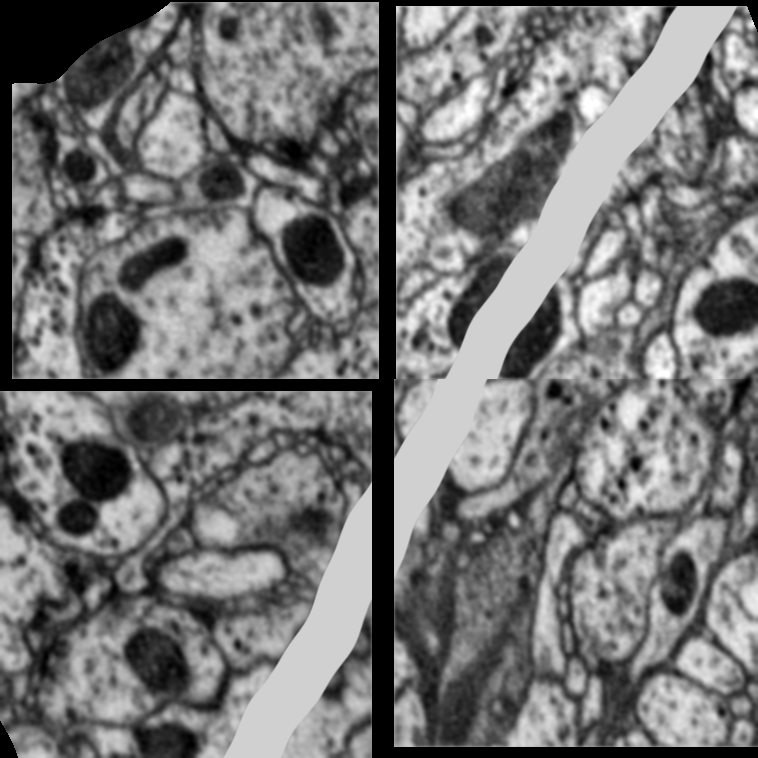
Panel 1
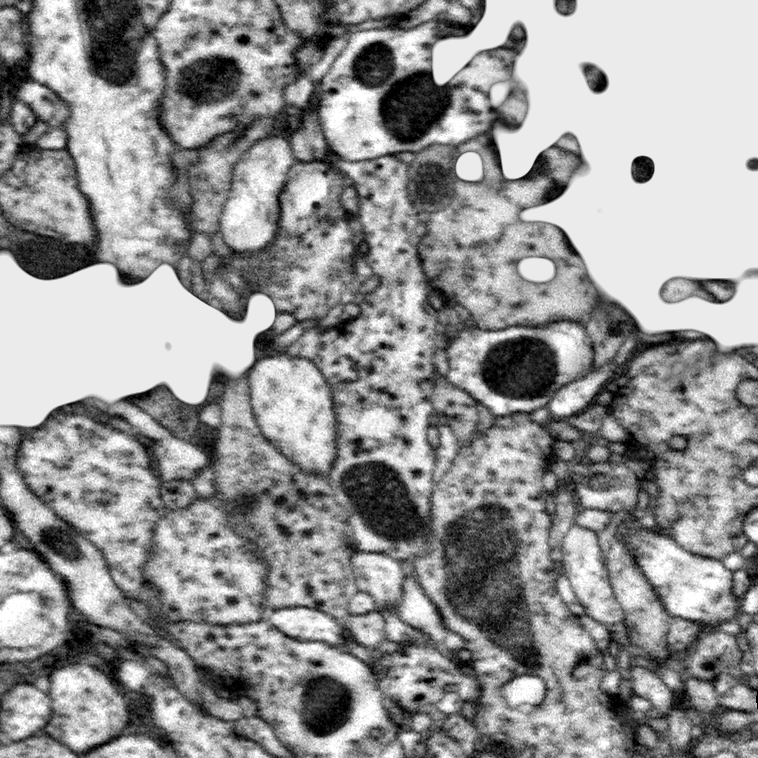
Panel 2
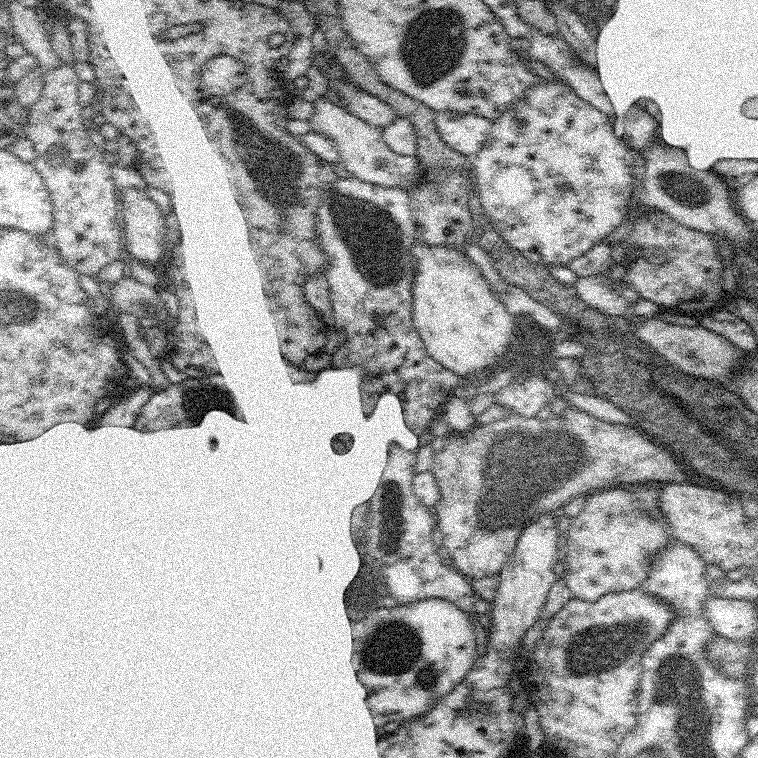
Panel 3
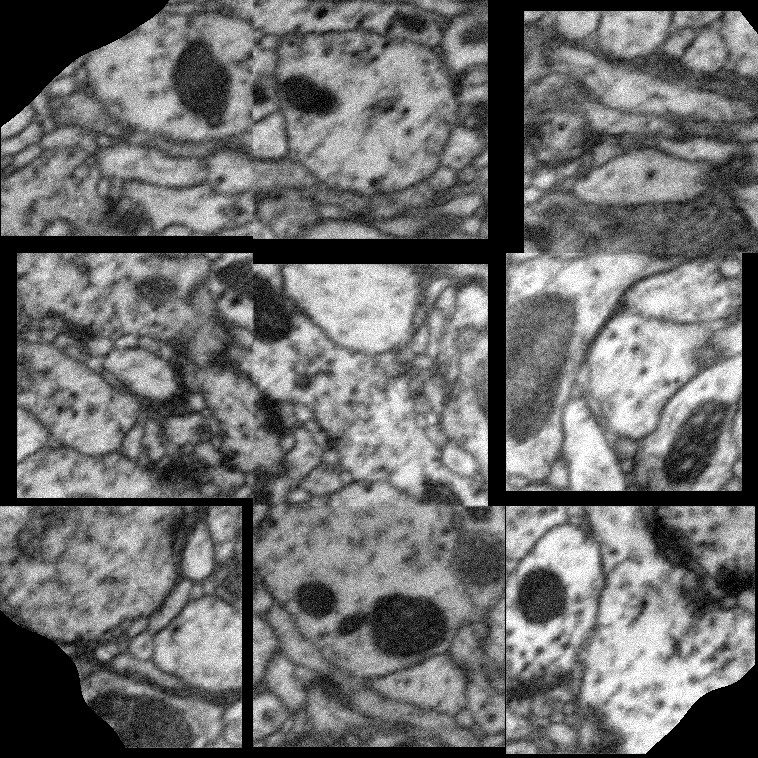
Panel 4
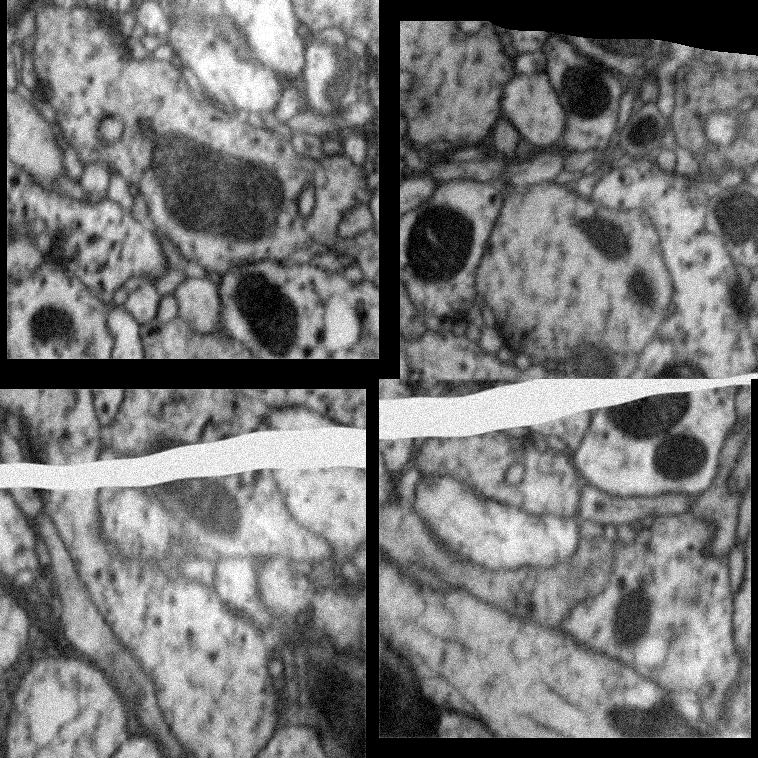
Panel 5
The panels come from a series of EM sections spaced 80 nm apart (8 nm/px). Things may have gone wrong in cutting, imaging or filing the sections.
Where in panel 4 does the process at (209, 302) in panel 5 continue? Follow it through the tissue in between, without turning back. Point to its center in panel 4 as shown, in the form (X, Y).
(199, 209)

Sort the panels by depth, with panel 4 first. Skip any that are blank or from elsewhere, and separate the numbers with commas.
4, 3, 1, 2, 5

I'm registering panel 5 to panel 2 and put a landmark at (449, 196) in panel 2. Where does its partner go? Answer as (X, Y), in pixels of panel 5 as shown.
(590, 346)

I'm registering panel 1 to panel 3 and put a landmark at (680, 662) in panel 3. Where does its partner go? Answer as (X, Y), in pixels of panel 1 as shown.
(182, 745)

